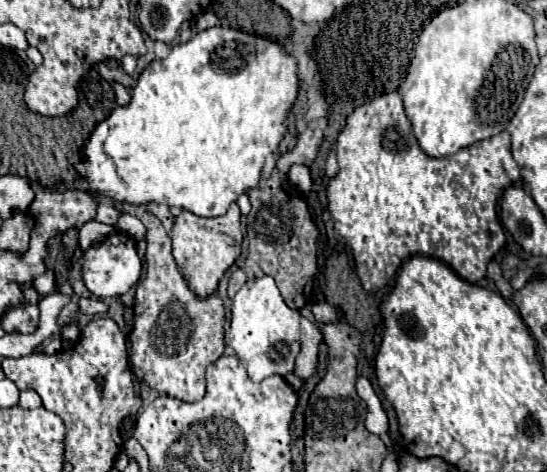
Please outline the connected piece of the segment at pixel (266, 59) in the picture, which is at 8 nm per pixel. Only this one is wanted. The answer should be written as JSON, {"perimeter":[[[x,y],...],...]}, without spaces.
{"perimeter":[[[209,28],[205,32],[195,34],[189,42],[173,46],[171,54],[165,60],[153,60],[139,76],[137,86],[131,90],[131,102],[125,108],[115,108],[109,118],[105,118],[95,132],[91,134],[89,142],[83,148],[85,160],[79,162],[75,168],[77,172],[91,182],[91,188],[101,192],[103,196],[109,196],[119,202],[129,204],[145,204],[145,202],[159,202],[177,206],[183,210],[189,210],[197,216],[223,216],[233,200],[237,200],[241,194],[245,194],[249,188],[255,188],[259,184],[261,166],[265,164],[265,158],[275,154],[279,148],[279,142],[287,134],[287,116],[295,106],[299,94],[299,78],[297,78],[297,58],[287,54],[283,44],[277,40],[269,40],[257,34],[247,34],[235,28]]]}

